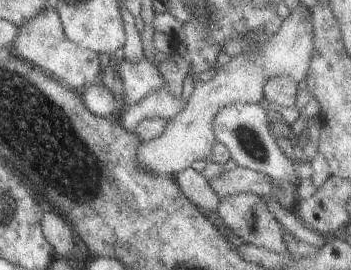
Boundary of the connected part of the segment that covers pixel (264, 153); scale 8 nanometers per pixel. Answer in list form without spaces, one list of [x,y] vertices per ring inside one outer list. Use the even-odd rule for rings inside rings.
[[[244,103],[226,105],[216,113],[214,123],[212,123],[212,131],[214,131],[216,143],[222,143],[228,149],[230,159],[238,167],[252,169],[252,171],[268,175],[276,183],[278,203],[288,211],[294,209],[294,205],[298,201],[296,187],[292,183],[296,179],[296,173],[292,169],[292,161],[284,155],[284,151],[276,143],[276,137],[270,131],[270,123],[266,119],[266,109],[262,109],[258,103],[256,105],[244,105]]]

